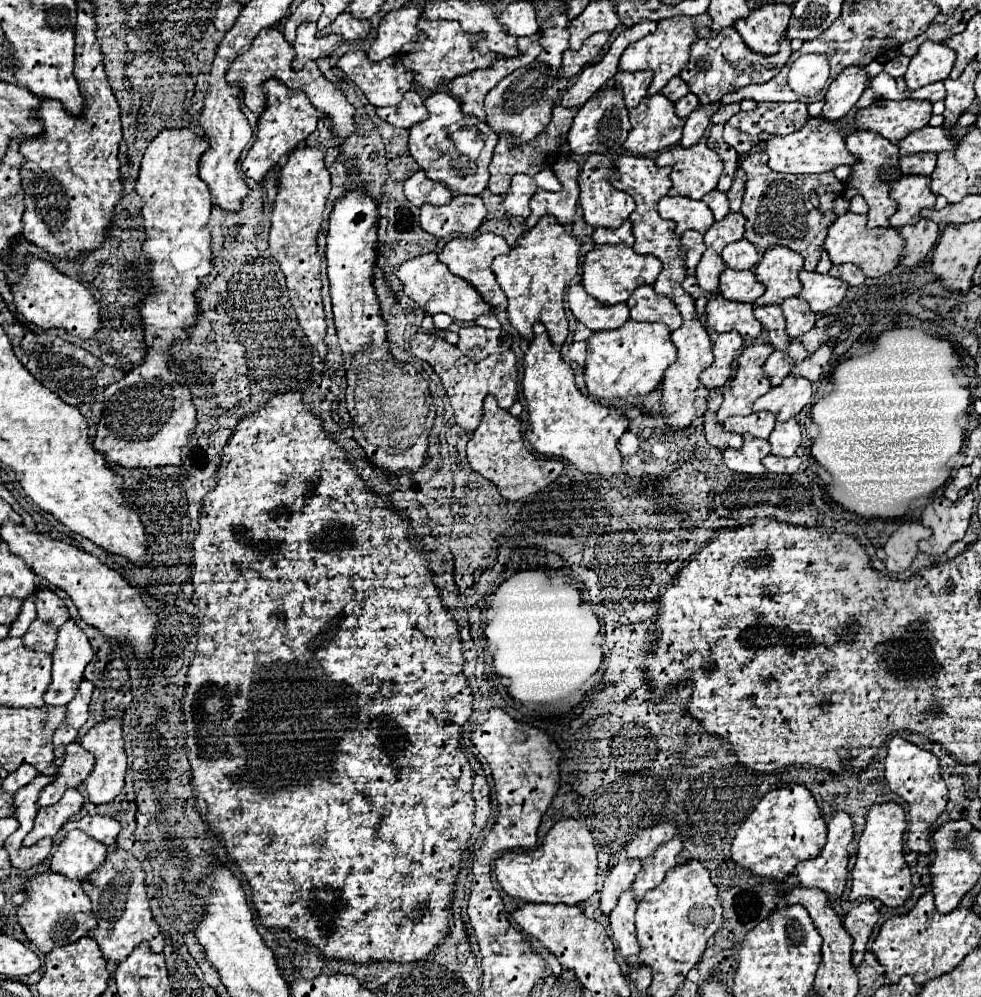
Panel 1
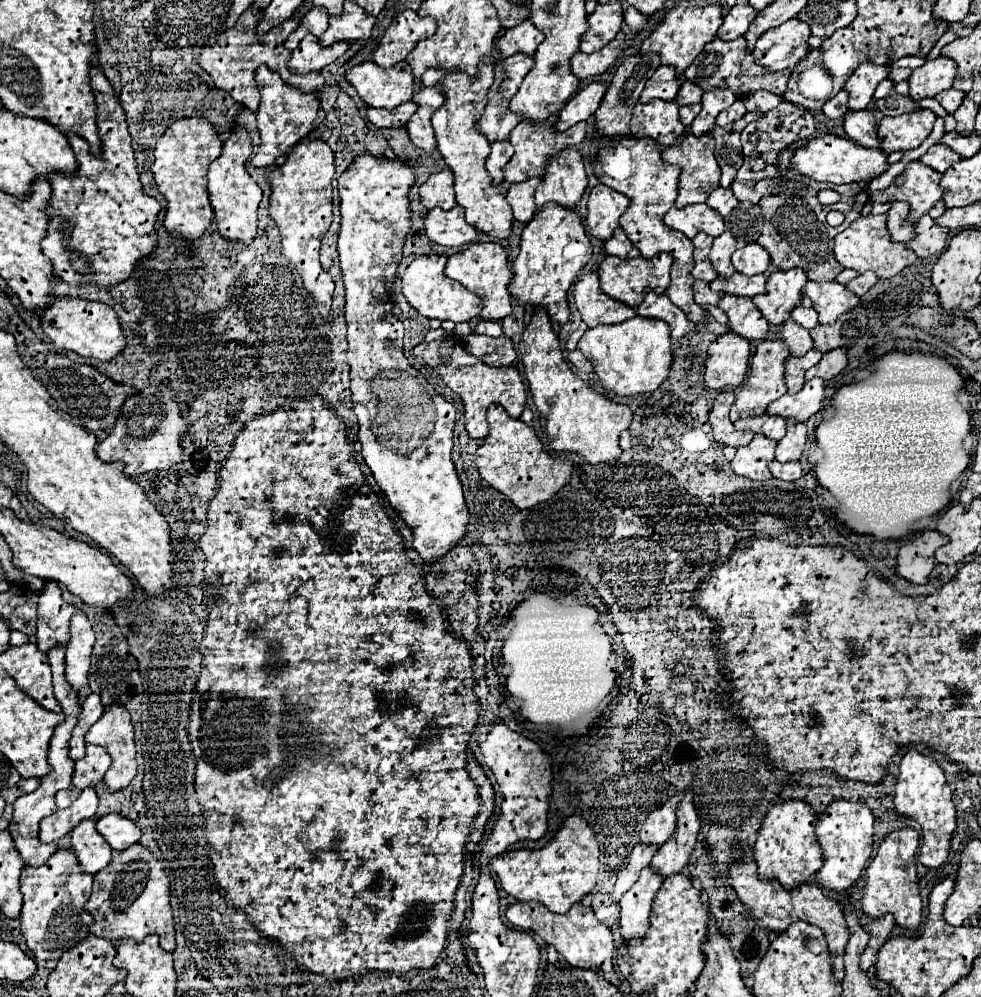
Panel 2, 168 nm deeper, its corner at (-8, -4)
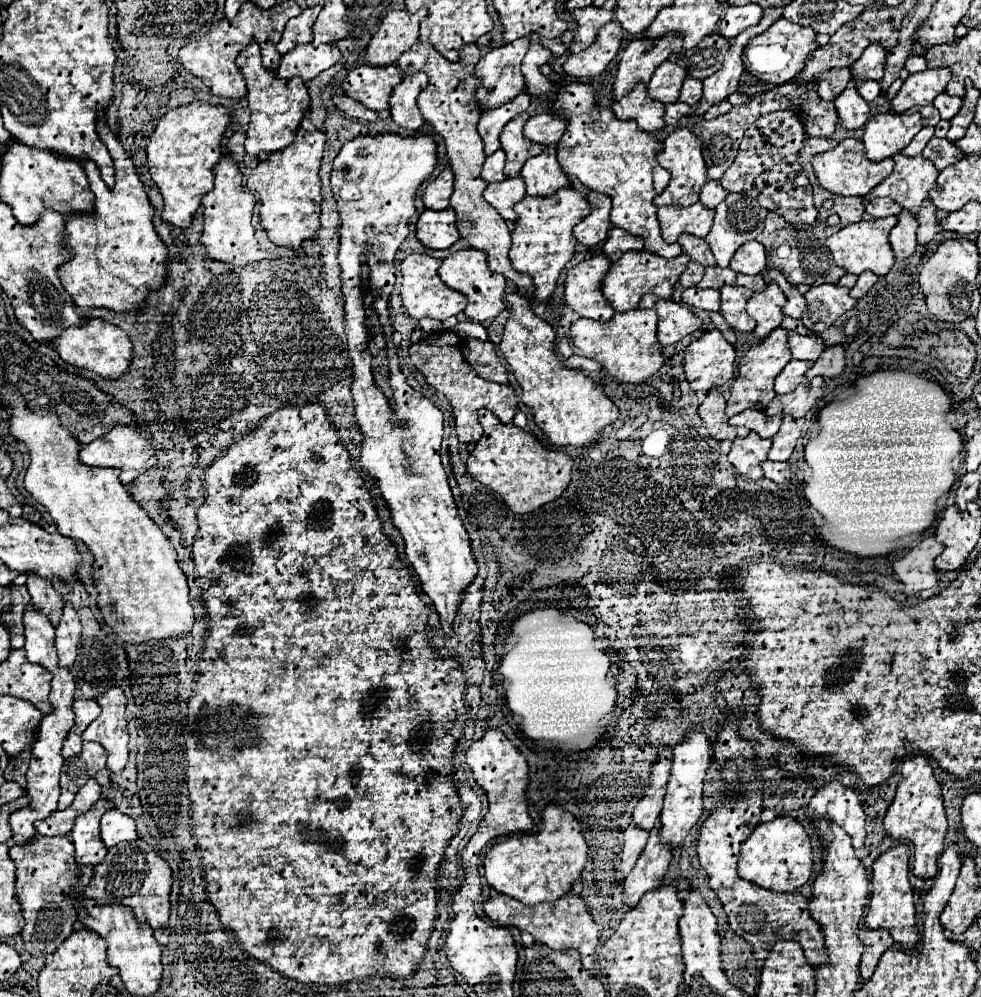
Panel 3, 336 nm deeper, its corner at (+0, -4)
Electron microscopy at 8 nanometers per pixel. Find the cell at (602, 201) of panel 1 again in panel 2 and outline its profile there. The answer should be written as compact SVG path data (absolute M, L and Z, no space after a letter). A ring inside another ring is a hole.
M598 184L588 198L588 216L586 216L586 228L592 236L600 240L612 238L614 230L620 226L620 216L628 210L630 202L624 194Z

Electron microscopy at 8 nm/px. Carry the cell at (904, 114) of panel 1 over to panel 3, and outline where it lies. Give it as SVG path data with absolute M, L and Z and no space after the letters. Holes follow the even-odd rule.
M876 114L864 124L862 142L872 162L882 162L904 150L922 130L922 116L916 114Z

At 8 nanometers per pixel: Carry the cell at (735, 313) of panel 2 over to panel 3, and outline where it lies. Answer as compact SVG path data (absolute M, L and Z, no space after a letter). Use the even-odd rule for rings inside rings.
M724 286L720 290L722 294L722 304L720 304L720 314L728 320L728 324L738 330L738 332L750 332L754 330L754 320L746 312L746 302L754 294L748 288L742 286Z

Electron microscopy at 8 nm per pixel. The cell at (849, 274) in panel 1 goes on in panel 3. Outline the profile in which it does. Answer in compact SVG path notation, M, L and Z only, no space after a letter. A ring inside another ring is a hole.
M862 272L862 274L858 276L856 286L850 290L850 296L856 298L856 300L864 298L864 294L866 294L876 282L878 282L878 276L876 276L876 274L872 274L872 272Z

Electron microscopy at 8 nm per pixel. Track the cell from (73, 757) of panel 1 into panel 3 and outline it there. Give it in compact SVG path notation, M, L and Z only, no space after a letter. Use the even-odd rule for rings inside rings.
M84 742L84 748L78 756L72 756L62 766L60 776L60 800L58 810L66 810L72 802L76 792L98 772L106 766L106 750L96 742Z

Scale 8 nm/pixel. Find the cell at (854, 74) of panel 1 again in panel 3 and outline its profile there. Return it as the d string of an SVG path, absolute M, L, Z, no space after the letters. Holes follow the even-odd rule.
M874 42L870 44L864 54L850 66L852 74L860 74L864 78L870 78L870 80L880 80L884 76L884 64L886 64L886 50Z

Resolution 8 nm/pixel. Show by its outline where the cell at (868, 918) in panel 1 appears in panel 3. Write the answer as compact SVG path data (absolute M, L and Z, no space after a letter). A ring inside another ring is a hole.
M860 930L860 942L864 944L864 954L862 954L862 960L860 960L860 976L864 980L872 978L874 970L876 970L876 964L880 960L880 956L892 948L894 940L890 936L888 930Z

